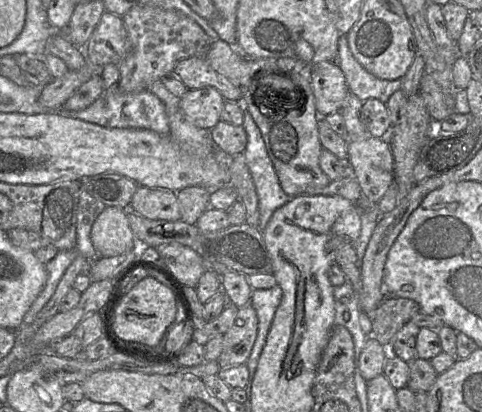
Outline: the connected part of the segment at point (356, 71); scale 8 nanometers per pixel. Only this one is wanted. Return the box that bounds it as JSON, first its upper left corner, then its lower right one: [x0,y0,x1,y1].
[337,35,402,103]

